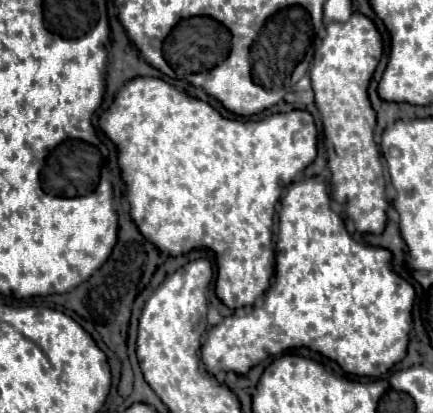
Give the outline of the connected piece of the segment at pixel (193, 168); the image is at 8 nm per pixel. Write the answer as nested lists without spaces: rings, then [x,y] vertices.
[[[135,77],[129,83],[121,87],[117,93],[113,105],[109,111],[105,111],[99,119],[101,129],[107,133],[107,137],[117,145],[119,149],[119,167],[123,173],[123,181],[127,185],[127,197],[131,203],[131,219],[153,245],[157,245],[159,251],[169,251],[171,255],[189,253],[191,249],[207,247],[215,251],[217,255],[217,297],[231,309],[251,307],[259,295],[263,295],[269,289],[269,281],[275,273],[275,255],[273,255],[273,217],[275,217],[275,203],[281,199],[281,193],[287,183],[295,179],[313,159],[317,157],[317,127],[309,111],[291,111],[291,113],[277,113],[265,119],[256,121],[243,121],[243,119],[227,119],[223,117],[215,107],[211,107],[207,101],[201,101],[197,97],[187,95],[185,91],[179,91],[177,87],[169,85],[163,79],[157,77]]]

